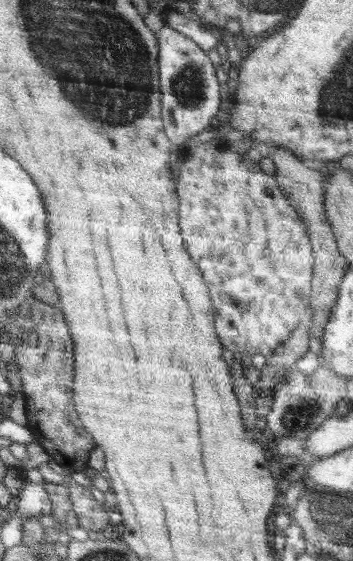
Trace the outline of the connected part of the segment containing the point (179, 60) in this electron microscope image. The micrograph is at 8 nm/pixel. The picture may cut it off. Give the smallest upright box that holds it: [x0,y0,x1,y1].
[159,26,221,145]

